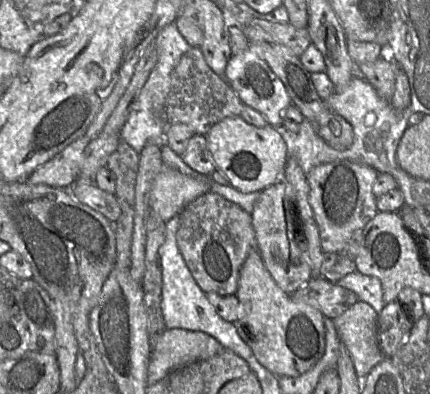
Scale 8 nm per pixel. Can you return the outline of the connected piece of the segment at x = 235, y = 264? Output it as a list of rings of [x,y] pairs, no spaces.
[[[208,192],[188,204],[179,217],[177,244],[198,286],[206,294],[235,295],[240,269],[249,252],[256,249],[251,214],[223,196]]]

